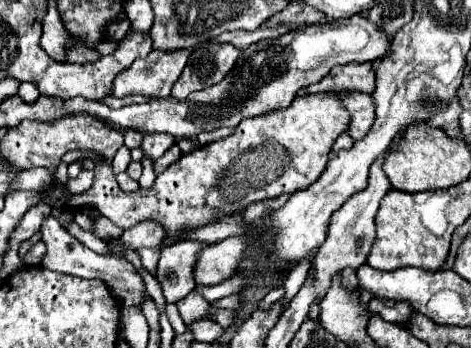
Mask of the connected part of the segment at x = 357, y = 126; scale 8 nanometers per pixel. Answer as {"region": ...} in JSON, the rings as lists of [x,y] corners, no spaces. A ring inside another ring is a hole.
{"region":[[[345,93],[345,95],[341,95],[341,101],[351,115],[351,121],[349,121],[349,127],[345,133],[349,133],[353,139],[361,139],[373,123],[373,99],[371,99],[371,95]]]}

